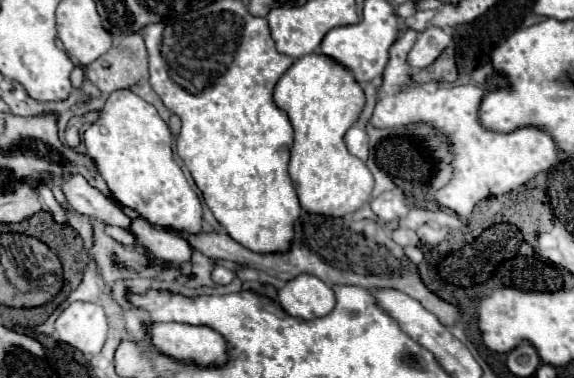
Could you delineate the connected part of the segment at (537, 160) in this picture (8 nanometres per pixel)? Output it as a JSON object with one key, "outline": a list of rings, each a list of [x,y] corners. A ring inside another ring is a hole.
{"outline":[[[405,29],[393,43],[371,125],[377,129],[391,129],[397,125],[427,123],[429,127],[445,135],[453,155],[453,175],[443,189],[431,195],[439,205],[455,211],[459,217],[469,217],[473,207],[481,199],[505,195],[513,189],[519,189],[539,171],[547,171],[557,163],[557,145],[547,131],[537,127],[521,127],[511,133],[497,133],[479,123],[477,111],[485,95],[483,87],[455,85],[439,87],[435,93],[429,93],[419,83],[415,83],[411,79],[411,69],[407,63],[413,41],[417,41],[417,33],[413,29]]]}

